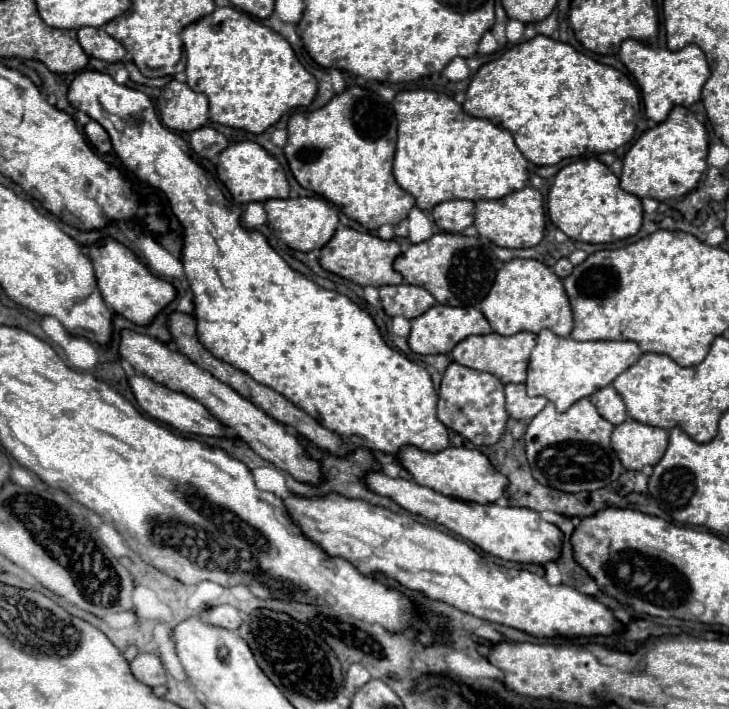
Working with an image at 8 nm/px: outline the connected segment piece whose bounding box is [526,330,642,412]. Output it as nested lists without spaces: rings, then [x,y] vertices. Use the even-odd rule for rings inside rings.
[[[542,330],[530,356],[526,380],[528,396],[544,396],[558,412],[566,412],[580,398],[588,398],[612,384],[616,376],[634,366],[640,356],[642,352],[636,342],[576,342],[572,338],[558,338],[550,330]]]

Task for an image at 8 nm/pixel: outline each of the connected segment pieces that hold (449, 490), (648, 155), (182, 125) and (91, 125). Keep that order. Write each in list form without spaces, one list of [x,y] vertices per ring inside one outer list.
[[[402,446],[396,458],[410,472],[416,484],[432,488],[444,496],[452,496],[458,500],[490,504],[490,502],[496,502],[508,486],[508,478],[496,472],[494,466],[488,462],[488,458],[480,450],[448,446],[440,452],[426,452],[416,446]]]
[[[674,106],[662,124],[646,130],[626,152],[620,186],[638,198],[682,198],[698,186],[704,170],[708,168],[706,154],[708,136],[704,124],[700,124],[688,108]]]
[[[170,80],[160,96],[158,112],[170,130],[194,132],[208,124],[208,98],[194,92],[186,82]]]
[[[90,120],[90,122],[84,126],[84,134],[86,134],[86,138],[90,140],[90,144],[92,144],[92,146],[94,146],[98,152],[106,154],[106,152],[110,152],[112,150],[110,138],[108,138],[106,130],[104,130],[104,128],[102,128],[98,122]]]

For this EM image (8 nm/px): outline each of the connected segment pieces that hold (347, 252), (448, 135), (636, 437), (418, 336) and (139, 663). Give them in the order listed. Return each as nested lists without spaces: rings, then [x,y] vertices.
[[[352,228],[338,230],[332,240],[320,250],[320,266],[332,274],[338,274],[346,280],[352,280],[360,286],[386,286],[386,284],[402,284],[404,278],[392,268],[392,262],[400,254],[400,246],[396,240],[382,240],[368,232],[358,232]]]
[[[404,90],[398,92],[392,108],[398,120],[398,144],[394,158],[396,182],[416,198],[420,210],[432,210],[436,204],[464,198],[464,200],[498,200],[528,184],[528,160],[522,156],[508,130],[498,128],[486,118],[464,114],[462,106],[446,94],[432,90]]]
[[[628,418],[612,432],[612,448],[626,470],[654,466],[668,446],[668,432]]]
[[[434,304],[428,312],[412,320],[412,332],[408,336],[408,344],[416,354],[448,354],[460,340],[472,334],[490,334],[492,328],[484,314],[472,306],[468,308],[454,308],[446,304]]]
[[[138,654],[130,662],[130,668],[136,680],[144,682],[150,688],[166,684],[166,670],[162,666],[162,660],[156,654]]]

